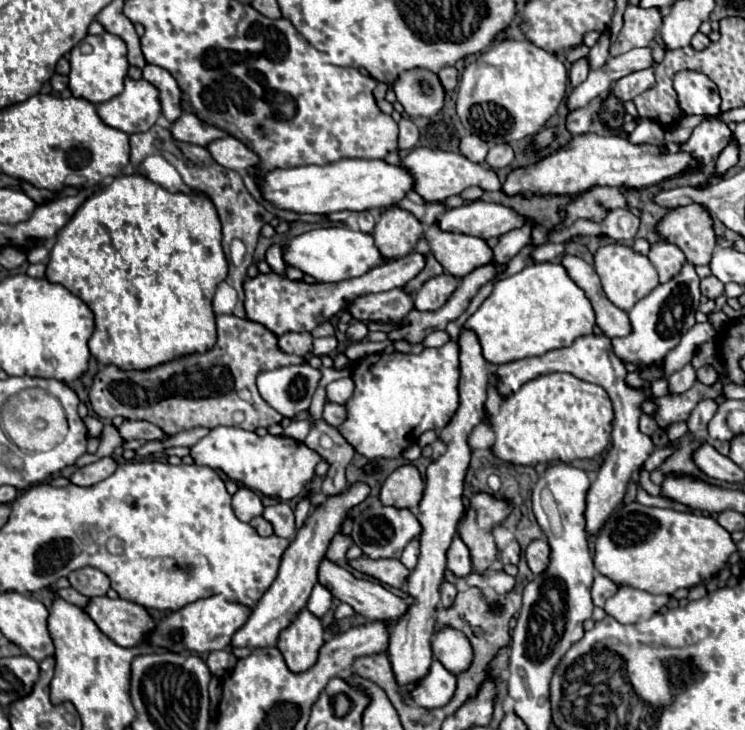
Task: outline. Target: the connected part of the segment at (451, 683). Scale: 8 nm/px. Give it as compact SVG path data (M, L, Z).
M433 659L429 673L411 687L409 699L425 709L443 707L453 697L455 685L457 685L455 675L447 671L437 659Z

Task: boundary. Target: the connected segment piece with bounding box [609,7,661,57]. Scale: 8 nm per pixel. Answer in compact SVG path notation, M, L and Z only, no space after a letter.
M627 7L625 9L625 23L617 41L611 45L609 53L621 55L635 47L645 47L653 41L655 31L661 27L661 15L657 9L641 9L641 7Z

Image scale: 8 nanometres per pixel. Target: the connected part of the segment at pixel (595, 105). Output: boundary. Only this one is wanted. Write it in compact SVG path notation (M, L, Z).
M601 97L595 99L595 101L591 101L585 109L573 109L573 111L567 113L567 117L565 117L565 127L567 127L567 131L569 131L571 135L579 135L579 133L589 131L589 127L591 127L591 117L595 117L595 113L599 111L599 101L601 101Z

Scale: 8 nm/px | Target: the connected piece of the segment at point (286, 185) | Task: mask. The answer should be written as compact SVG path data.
M339 159L327 165L303 165L293 169L275 169L259 183L263 197L277 209L295 213L335 213L335 211L365 211L375 207L391 207L405 199L415 187L411 171L383 159Z

